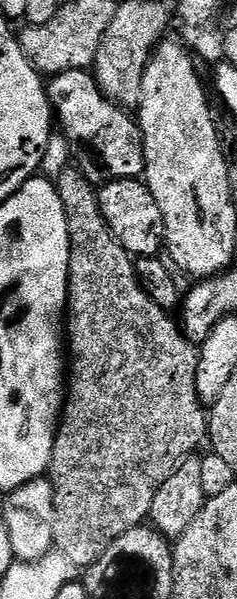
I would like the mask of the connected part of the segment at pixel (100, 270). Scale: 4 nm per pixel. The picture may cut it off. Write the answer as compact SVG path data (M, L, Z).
M69 167L56 178L58 194L66 208L68 231L70 232L70 295L68 298L68 357L74 362L68 365L68 392L60 418L58 436L54 438L54 450L48 470L48 480L55 493L55 535L53 548L63 553L79 567L89 567L104 556L107 547L120 535L139 528L149 518L152 499L156 491L174 474L194 449L208 437L208 409L203 405L196 391L196 373L198 371L199 350L182 332L179 322L174 321L169 312L161 309L146 293L146 288L138 281L135 258L112 235L108 223L100 209L98 194L89 177L81 168Z

